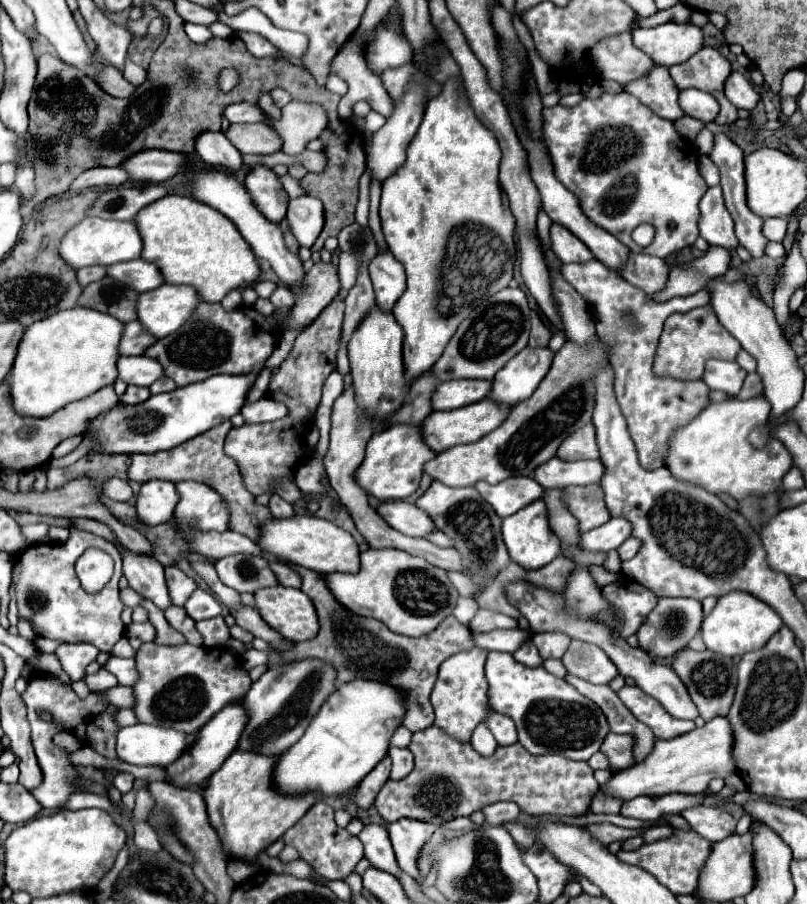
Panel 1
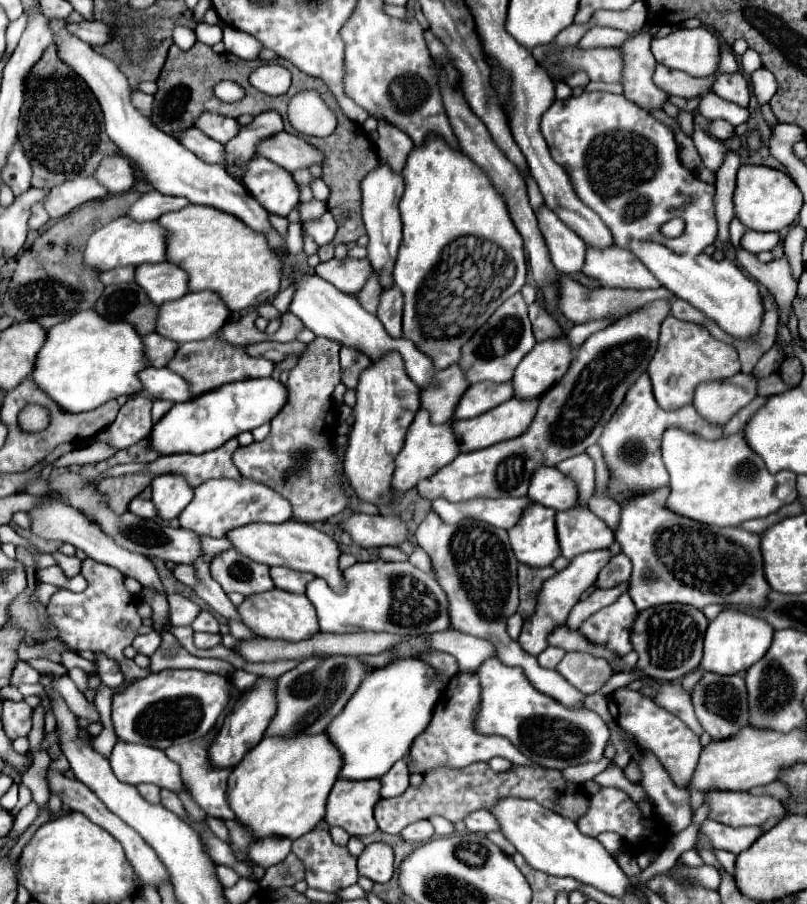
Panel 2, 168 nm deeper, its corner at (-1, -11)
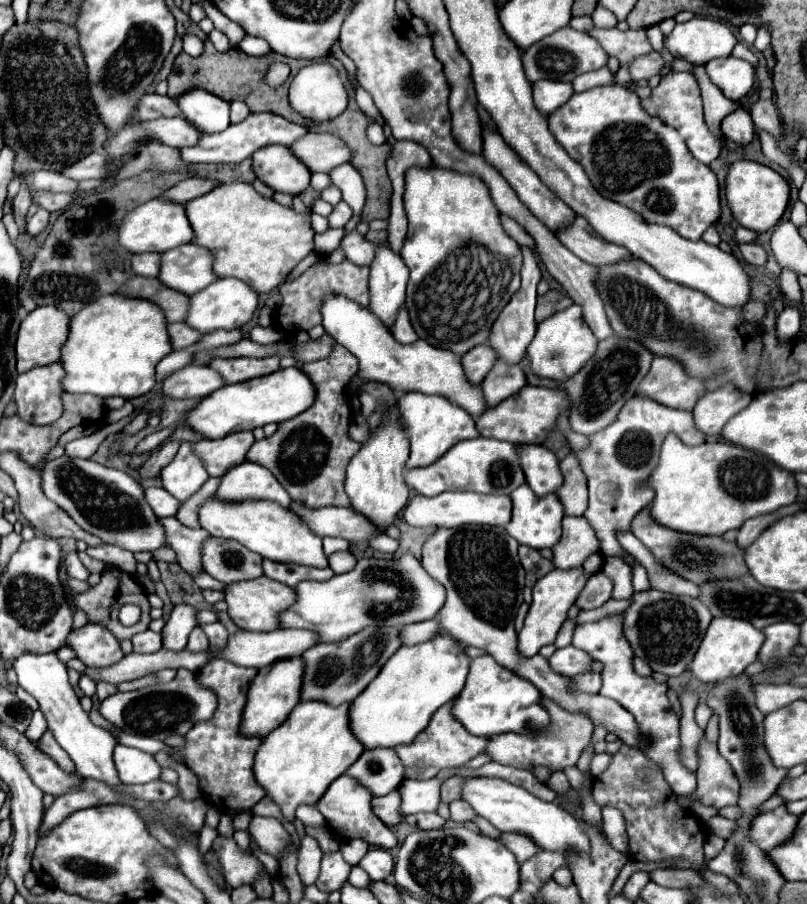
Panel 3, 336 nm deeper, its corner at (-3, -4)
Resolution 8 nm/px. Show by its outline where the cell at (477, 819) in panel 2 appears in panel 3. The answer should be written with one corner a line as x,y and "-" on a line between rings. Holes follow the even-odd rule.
454,800
452,804
450,804
450,818
454,820
454,822
468,822
468,820
472,820
476,814
472,812
472,808
470,808
470,804
464,804
464,800

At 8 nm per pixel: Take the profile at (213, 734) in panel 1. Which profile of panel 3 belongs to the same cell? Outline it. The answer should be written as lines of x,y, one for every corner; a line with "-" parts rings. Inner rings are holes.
302,656
278,660
270,666
260,668
248,690
248,704
244,708
244,716
240,724
242,734
264,738
274,728
278,728
288,718
288,714
294,710
294,706
300,702
302,678
304,678
304,658

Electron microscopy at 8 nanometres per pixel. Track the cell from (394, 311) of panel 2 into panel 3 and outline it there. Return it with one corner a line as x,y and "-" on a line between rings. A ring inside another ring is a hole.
406,308
400,310
398,318
396,318
396,324
392,326
392,336
400,342
400,344
412,344
418,340
418,334
414,332
412,324
410,324
410,318
408,318
408,312

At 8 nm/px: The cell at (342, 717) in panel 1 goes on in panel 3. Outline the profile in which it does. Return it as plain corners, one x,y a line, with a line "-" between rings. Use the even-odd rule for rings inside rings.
446,632
432,640
414,646
402,646
380,670
376,680
352,702
350,728
364,748
396,748
396,744
410,744
418,732
428,726
432,714
446,702
460,696
470,658
464,646

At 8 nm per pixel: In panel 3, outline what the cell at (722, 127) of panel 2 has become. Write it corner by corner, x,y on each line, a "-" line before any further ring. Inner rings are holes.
742,108
728,114
722,120
722,134
724,134
726,140
732,140
732,142
736,142
740,146
750,144
752,138
754,138
754,124
752,124
750,114
746,110
742,110

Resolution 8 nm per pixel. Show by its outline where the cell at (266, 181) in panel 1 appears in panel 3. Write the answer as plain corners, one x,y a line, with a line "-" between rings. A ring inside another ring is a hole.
272,144
252,154
256,176
276,192
302,194
310,184
308,166
298,160
288,146

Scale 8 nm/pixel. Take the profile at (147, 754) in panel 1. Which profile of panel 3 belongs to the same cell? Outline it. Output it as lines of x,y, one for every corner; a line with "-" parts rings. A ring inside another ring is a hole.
118,744
114,748
114,766
120,782
124,784
146,784
160,778
160,766
156,764
154,756
138,748

